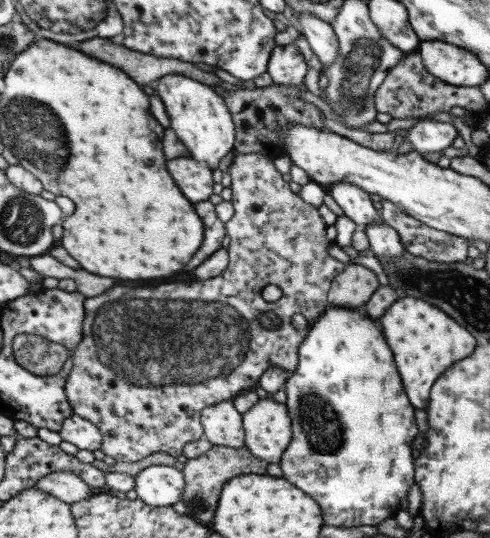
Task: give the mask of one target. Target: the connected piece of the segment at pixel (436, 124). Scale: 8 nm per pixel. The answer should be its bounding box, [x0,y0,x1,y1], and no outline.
[405,120,459,157]

